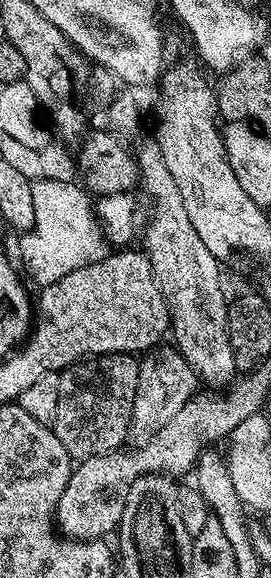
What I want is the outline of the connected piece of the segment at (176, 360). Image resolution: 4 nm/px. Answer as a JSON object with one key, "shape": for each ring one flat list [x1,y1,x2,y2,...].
{"shape":[[169,349,147,353,143,357,146,359,141,359,138,367,134,411,130,417,135,435,137,433,142,434,141,436,154,434,164,424,168,424,168,420,172,420,172,416,176,416,176,412,180,412,180,408,184,408,184,404,188,404,190,398,199,393,200,379,196,371,177,349]]}

